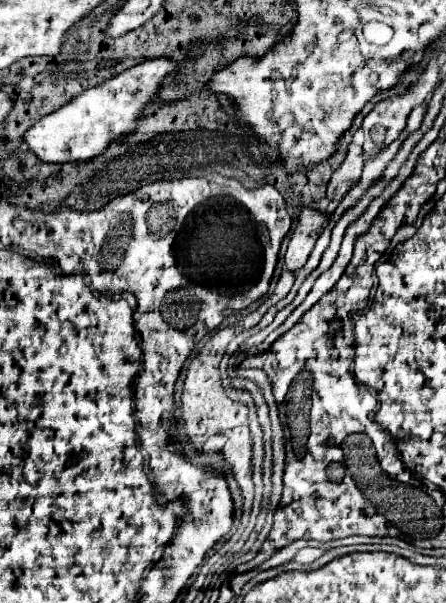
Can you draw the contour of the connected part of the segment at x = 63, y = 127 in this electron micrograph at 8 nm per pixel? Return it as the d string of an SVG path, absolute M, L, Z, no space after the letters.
M170 57L144 61L98 87L82 91L80 97L72 99L72 103L36 121L36 125L26 131L24 141L38 155L38 159L48 163L88 161L104 153L108 149L108 143L124 139L124 135L132 135L140 113L146 109L148 103L158 101L162 89L160 81L172 71L178 71L178 63Z

